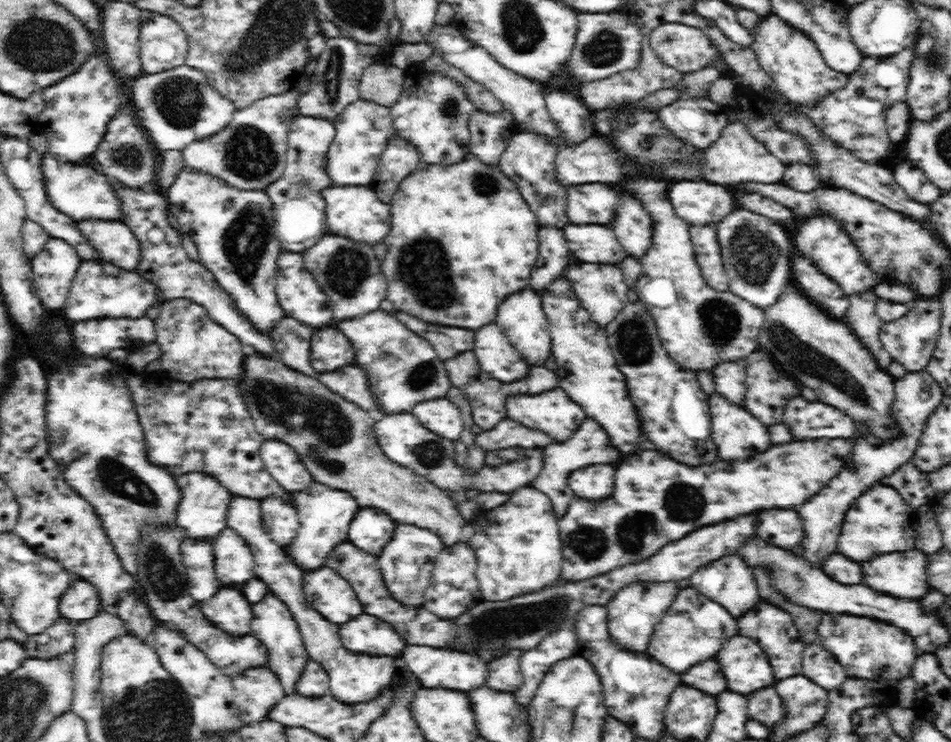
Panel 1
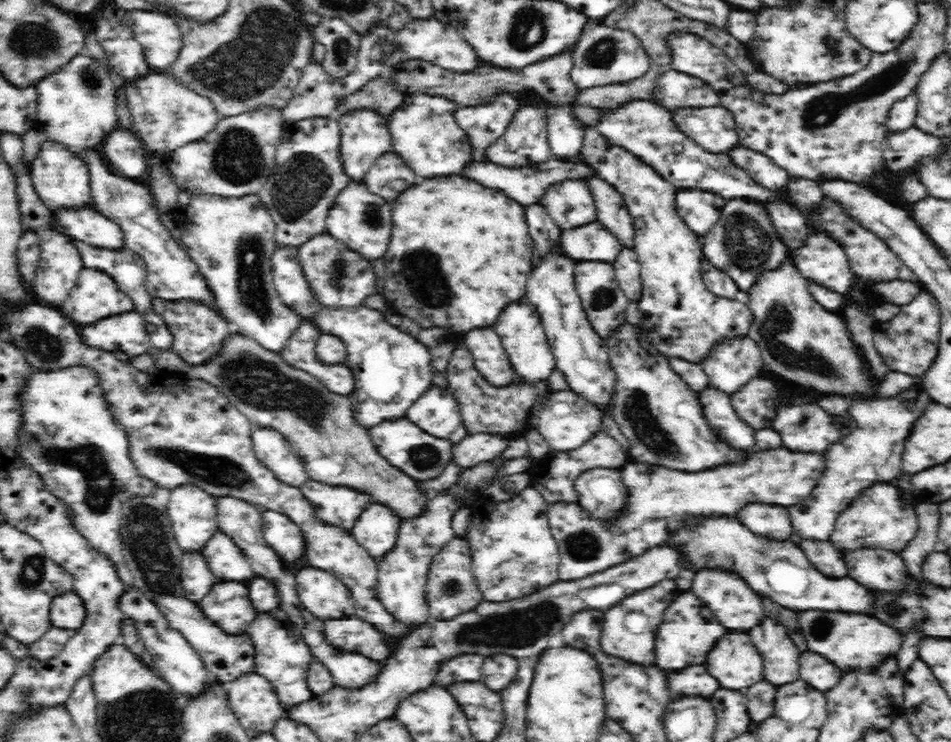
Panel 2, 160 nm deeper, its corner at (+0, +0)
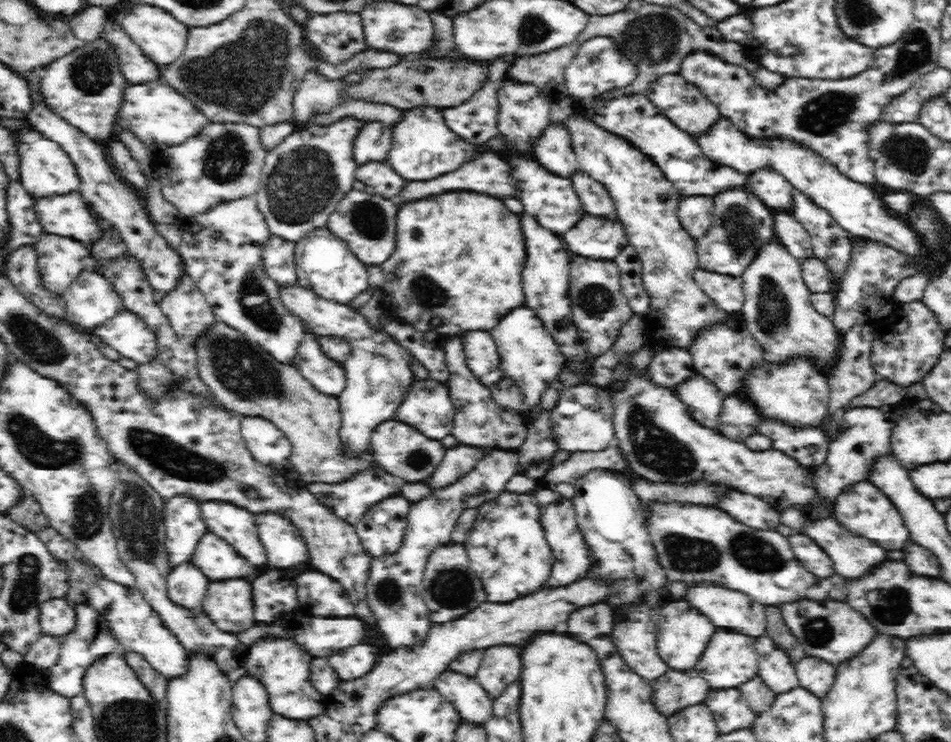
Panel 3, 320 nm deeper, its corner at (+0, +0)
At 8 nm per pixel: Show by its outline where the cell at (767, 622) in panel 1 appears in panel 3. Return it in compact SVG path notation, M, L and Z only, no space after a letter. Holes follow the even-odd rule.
M768 635L758 637L756 652L760 656L758 676L764 680L764 684L768 688L772 688L779 694L799 686L795 665L792 664L786 653L776 648L776 644Z

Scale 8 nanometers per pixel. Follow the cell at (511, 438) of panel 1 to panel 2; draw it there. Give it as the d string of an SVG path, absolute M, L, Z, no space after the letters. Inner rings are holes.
M490 433L467 434L461 441L453 444L450 461L464 470L478 463L490 461L501 456L508 446L509 438Z

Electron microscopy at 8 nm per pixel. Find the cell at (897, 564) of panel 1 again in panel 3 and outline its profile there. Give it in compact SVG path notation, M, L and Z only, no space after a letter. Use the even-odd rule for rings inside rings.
M834 516L828 518L818 518L818 520L808 520L802 528L801 533L821 545L822 550L830 556L836 572L846 578L860 578L868 570L872 570L876 564L887 560L886 550L874 545L868 540L862 540L862 537L850 534L839 522L836 522Z

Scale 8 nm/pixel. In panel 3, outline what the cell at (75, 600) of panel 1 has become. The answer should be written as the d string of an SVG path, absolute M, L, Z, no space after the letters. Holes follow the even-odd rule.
M63 597L47 600L38 612L41 635L62 638L74 630L76 611Z

